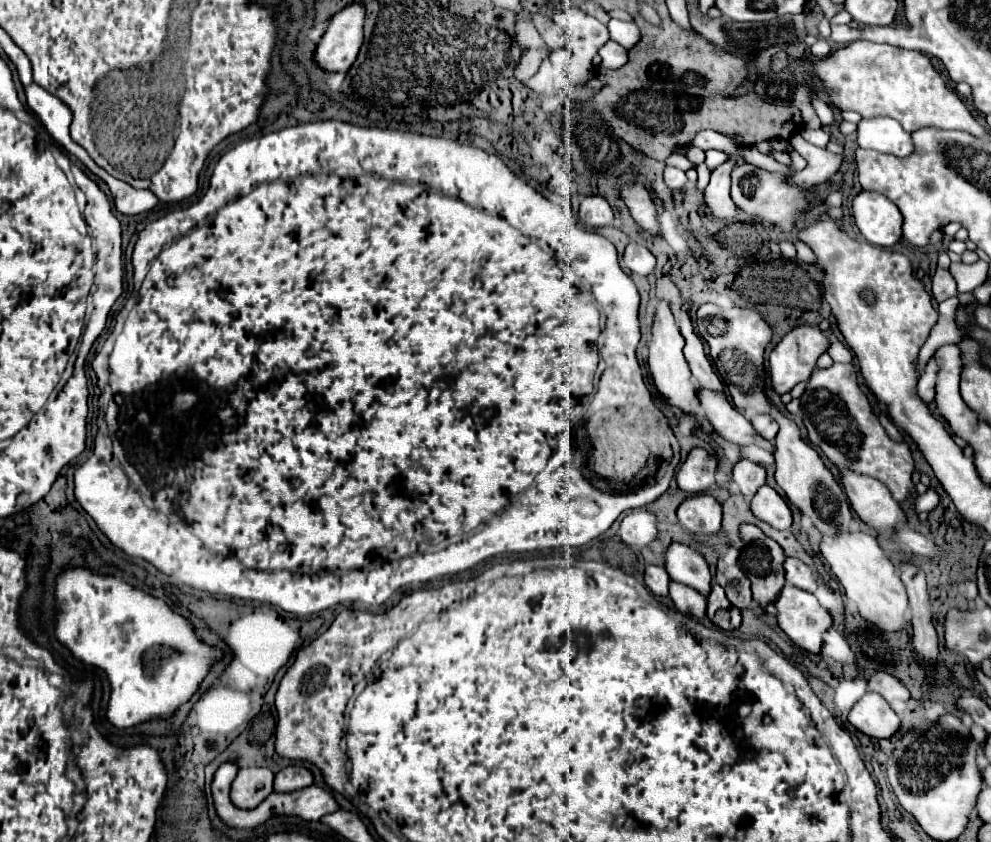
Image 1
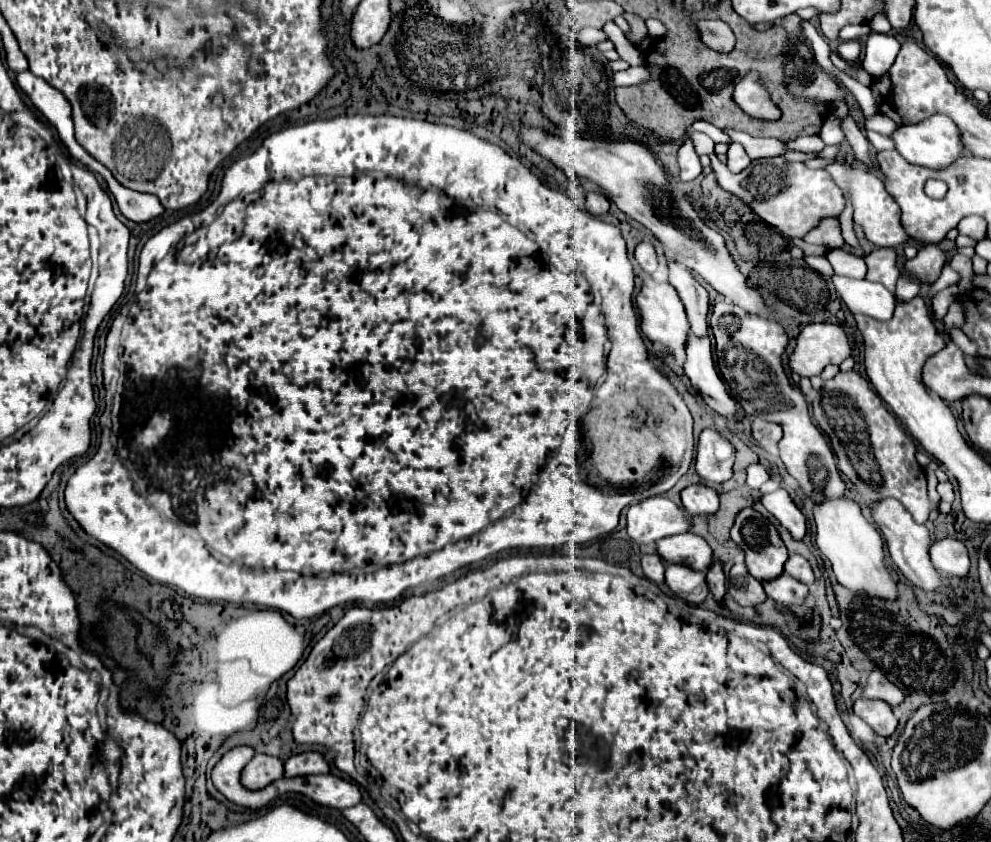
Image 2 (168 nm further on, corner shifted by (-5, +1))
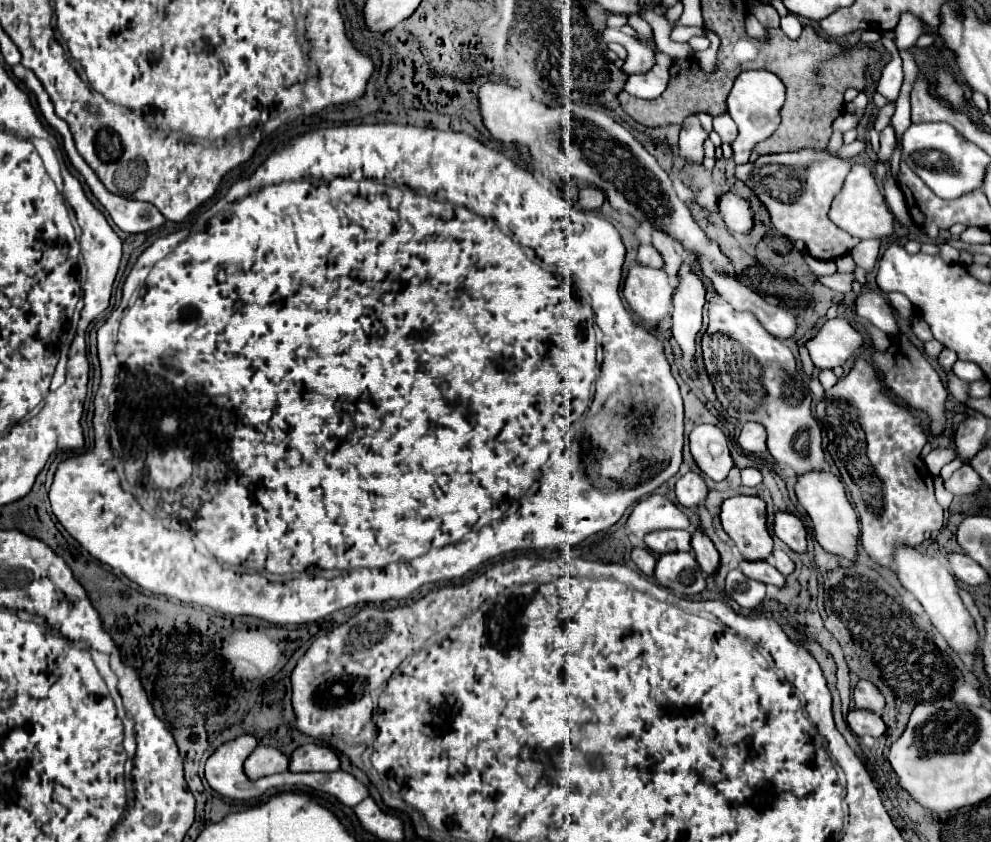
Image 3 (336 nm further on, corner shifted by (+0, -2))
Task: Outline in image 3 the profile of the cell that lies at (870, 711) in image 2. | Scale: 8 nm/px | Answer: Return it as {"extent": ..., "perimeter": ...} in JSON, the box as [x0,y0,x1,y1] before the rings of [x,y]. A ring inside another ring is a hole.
{"extent":[847,710,887,738],"perimeter":[[[851,710],[849,716],[847,716],[847,724],[849,724],[851,732],[855,736],[859,736],[859,738],[867,736],[867,734],[879,738],[879,736],[883,736],[887,732],[885,722],[881,720],[881,716],[873,714],[869,710]]]}

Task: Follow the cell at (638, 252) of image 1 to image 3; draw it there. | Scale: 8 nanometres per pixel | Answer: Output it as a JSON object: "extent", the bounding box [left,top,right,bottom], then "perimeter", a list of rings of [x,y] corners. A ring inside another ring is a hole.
{"extent":[637,246,663,268],"perimeter":[[[639,246],[639,254],[637,254],[637,262],[643,266],[653,266],[653,268],[663,268],[663,258],[661,254],[651,246]]]}

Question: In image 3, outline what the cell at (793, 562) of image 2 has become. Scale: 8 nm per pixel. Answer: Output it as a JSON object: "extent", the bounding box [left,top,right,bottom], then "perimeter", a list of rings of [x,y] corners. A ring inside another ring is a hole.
{"extent":[773,546,795,576],"perimeter":[[[775,546],[773,550],[773,558],[775,558],[775,568],[783,574],[783,576],[789,576],[793,570],[795,570],[795,564],[793,560],[785,554],[785,550],[781,550],[779,546]]]}

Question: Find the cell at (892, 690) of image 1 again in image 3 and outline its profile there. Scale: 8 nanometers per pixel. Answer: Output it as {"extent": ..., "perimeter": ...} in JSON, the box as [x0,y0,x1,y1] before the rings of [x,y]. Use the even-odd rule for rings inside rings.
{"extent":[853,680,885,714],"perimeter":[[[859,680],[859,684],[853,690],[853,700],[855,700],[857,708],[871,710],[875,714],[881,714],[885,708],[883,694],[869,680]]]}

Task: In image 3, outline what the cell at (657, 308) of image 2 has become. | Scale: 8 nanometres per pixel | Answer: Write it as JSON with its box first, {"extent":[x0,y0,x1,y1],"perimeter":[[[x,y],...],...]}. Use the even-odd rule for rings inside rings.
{"extent":[623,264,675,324],"perimeter":[[[641,264],[631,266],[623,284],[623,296],[629,308],[645,324],[659,324],[663,318],[671,316],[673,290],[675,288],[663,270]]]}

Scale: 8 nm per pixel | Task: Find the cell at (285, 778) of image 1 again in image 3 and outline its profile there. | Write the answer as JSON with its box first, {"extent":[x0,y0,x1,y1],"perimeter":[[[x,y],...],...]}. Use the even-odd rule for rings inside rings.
{"extent":[289,744,339,772],"perimeter":[[[319,744],[299,746],[291,754],[289,770],[291,772],[335,772],[339,770],[339,756],[327,746],[319,746]]]}

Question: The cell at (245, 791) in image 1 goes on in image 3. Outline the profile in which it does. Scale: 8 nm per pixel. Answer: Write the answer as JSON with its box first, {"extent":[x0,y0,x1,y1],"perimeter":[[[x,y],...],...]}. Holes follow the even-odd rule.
{"extent":[245,744,289,780],"perimeter":[[[259,744],[245,760],[245,774],[251,780],[279,774],[285,772],[287,768],[289,768],[289,756],[285,756],[279,748],[267,744]]]}

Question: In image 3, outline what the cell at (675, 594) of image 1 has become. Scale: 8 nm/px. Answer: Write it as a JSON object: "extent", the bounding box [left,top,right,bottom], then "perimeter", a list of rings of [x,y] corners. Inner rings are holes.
{"extent":[653,552,705,596],"perimeter":[[[691,552],[661,554],[653,572],[655,580],[677,596],[695,596],[705,590],[705,572]]]}

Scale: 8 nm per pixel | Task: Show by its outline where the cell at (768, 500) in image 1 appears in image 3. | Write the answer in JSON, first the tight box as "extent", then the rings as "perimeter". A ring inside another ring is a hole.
{"extent":[775,512,807,552],"perimeter":[[[787,512],[775,514],[775,534],[783,540],[793,552],[807,552],[807,532],[801,520]]]}

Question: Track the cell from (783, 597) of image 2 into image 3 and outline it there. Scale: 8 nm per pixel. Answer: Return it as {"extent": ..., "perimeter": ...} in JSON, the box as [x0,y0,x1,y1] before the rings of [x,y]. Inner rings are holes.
{"extent":[739,560,785,586],"perimeter":[[[743,560],[739,564],[741,572],[747,576],[747,578],[753,578],[757,582],[763,582],[763,584],[773,584],[773,586],[785,586],[785,578],[779,574],[779,570],[767,562],[767,560],[761,560],[761,562],[749,562],[749,560]]]}

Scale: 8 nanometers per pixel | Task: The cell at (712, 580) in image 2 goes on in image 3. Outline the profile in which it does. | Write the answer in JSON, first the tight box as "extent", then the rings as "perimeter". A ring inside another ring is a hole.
{"extent":[691,530,719,574],"perimeter":[[[695,530],[691,534],[691,548],[695,552],[695,558],[701,566],[701,570],[705,574],[715,574],[719,568],[719,552],[715,550],[713,542],[701,530]]]}

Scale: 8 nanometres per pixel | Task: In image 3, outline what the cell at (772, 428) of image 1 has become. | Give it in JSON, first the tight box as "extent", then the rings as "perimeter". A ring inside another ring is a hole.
{"extent":[737,422,767,454],"perimeter":[[[747,422],[747,424],[743,426],[737,442],[739,442],[739,446],[741,446],[743,450],[747,450],[747,452],[763,454],[763,452],[767,452],[765,438],[767,438],[767,434],[765,434],[765,428],[763,428],[761,424],[757,424],[757,422]]]}

